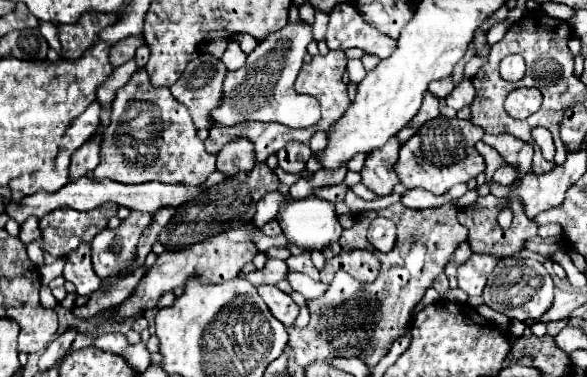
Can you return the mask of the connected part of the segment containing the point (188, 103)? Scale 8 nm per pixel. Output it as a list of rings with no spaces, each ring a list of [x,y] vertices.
[[[199,55],[193,59],[179,81],[171,85],[173,97],[181,101],[199,129],[211,129],[213,121],[209,115],[213,107],[221,107],[221,83],[227,75],[227,67],[221,59],[213,59],[213,55]]]

